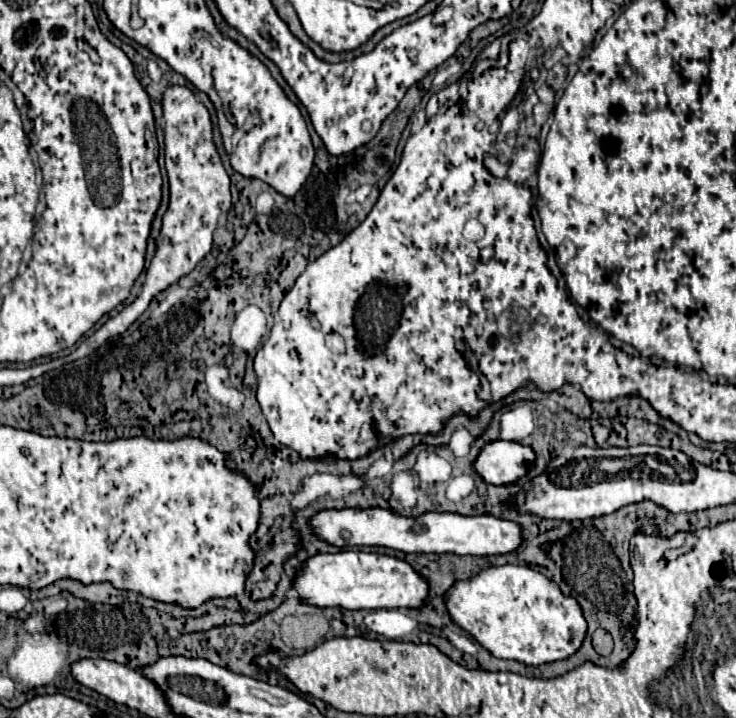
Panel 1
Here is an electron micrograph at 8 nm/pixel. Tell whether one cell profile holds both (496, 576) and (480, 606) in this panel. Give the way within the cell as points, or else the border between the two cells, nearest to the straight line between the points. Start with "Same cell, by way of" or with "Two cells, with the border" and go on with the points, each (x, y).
Same cell, by way of (473, 593)

